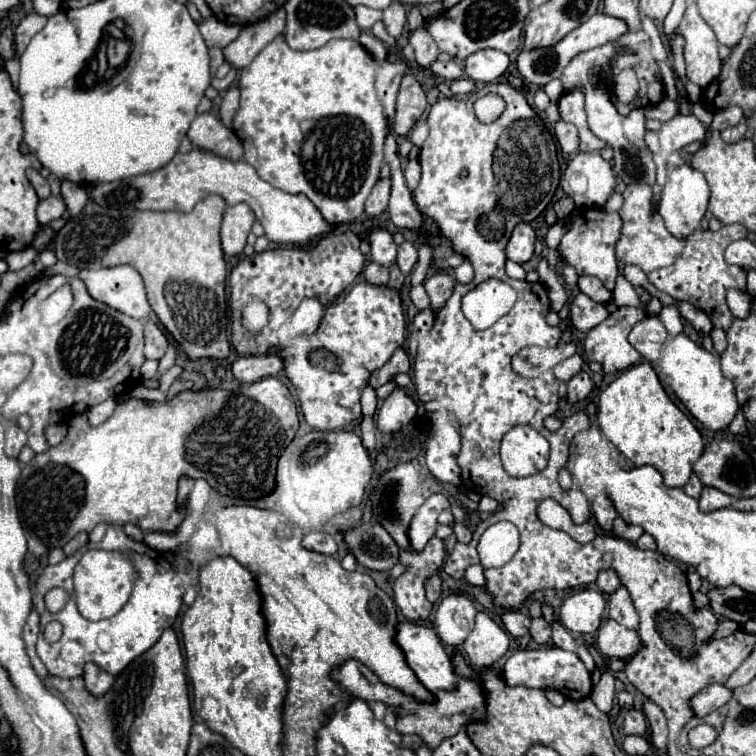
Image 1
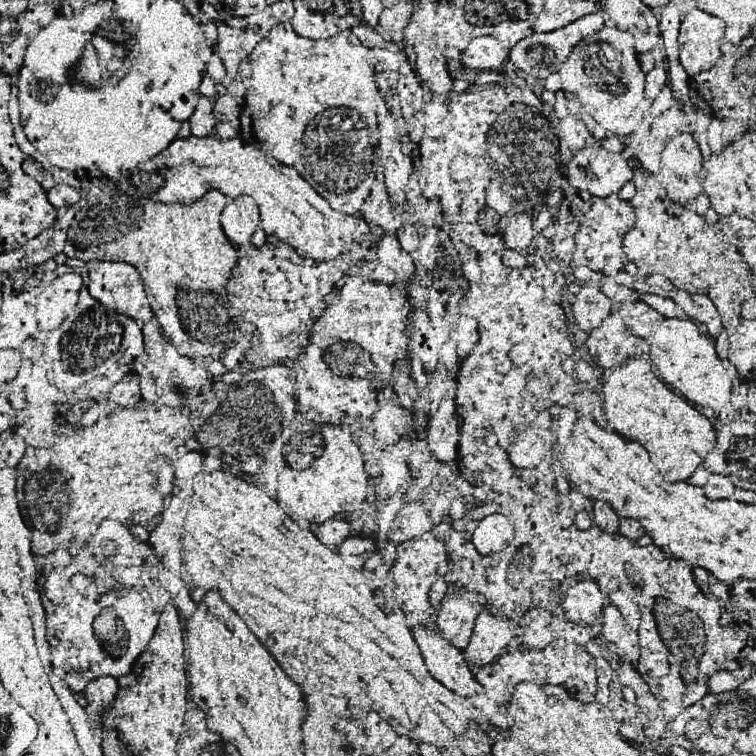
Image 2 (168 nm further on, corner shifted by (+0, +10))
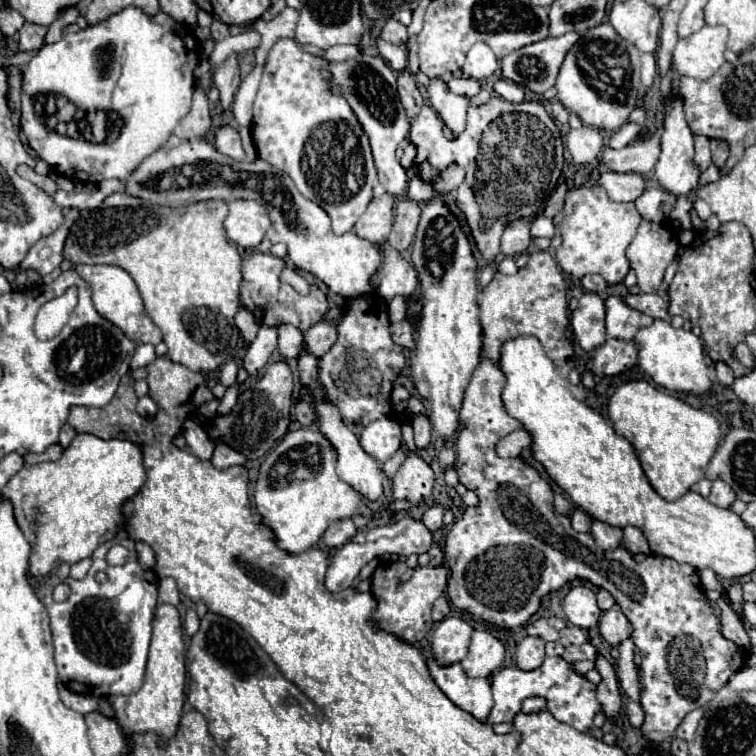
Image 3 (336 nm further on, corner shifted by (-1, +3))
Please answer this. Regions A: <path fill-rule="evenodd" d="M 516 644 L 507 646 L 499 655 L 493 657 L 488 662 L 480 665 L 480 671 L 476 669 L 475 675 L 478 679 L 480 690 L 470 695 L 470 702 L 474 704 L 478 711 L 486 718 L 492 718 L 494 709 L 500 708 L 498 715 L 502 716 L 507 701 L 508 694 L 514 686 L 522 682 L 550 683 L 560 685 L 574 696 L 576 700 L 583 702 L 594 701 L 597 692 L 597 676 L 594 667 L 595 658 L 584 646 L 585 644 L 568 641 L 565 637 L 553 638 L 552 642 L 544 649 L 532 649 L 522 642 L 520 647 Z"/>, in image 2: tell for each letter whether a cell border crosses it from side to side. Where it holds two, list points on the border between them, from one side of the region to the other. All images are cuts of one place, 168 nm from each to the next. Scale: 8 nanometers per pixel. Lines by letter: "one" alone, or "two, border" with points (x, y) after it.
A: one

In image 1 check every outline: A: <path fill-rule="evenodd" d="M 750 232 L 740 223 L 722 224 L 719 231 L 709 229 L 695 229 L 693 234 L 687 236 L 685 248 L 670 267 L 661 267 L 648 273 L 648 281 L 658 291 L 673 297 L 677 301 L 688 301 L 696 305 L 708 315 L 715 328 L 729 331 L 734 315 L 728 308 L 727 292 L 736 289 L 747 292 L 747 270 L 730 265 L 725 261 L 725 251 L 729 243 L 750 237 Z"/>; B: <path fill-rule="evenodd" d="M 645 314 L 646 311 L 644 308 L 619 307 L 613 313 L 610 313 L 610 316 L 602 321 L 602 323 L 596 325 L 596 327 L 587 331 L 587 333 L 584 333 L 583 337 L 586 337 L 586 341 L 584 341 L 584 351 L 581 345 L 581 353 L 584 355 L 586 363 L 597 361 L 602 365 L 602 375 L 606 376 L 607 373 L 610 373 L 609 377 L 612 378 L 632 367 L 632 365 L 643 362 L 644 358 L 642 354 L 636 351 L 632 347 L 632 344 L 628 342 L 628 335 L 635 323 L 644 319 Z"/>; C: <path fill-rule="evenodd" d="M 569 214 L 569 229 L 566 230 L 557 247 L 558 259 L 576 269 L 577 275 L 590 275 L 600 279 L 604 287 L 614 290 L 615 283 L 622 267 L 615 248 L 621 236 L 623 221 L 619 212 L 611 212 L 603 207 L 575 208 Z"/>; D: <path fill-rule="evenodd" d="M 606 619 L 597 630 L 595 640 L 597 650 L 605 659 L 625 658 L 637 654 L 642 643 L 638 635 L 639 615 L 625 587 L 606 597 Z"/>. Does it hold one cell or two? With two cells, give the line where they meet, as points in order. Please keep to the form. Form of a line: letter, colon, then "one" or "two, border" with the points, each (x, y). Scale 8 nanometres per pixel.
A: one
B: one
C: one
D: two, border (607, 617), (611, 617), (624, 626), (636, 630)

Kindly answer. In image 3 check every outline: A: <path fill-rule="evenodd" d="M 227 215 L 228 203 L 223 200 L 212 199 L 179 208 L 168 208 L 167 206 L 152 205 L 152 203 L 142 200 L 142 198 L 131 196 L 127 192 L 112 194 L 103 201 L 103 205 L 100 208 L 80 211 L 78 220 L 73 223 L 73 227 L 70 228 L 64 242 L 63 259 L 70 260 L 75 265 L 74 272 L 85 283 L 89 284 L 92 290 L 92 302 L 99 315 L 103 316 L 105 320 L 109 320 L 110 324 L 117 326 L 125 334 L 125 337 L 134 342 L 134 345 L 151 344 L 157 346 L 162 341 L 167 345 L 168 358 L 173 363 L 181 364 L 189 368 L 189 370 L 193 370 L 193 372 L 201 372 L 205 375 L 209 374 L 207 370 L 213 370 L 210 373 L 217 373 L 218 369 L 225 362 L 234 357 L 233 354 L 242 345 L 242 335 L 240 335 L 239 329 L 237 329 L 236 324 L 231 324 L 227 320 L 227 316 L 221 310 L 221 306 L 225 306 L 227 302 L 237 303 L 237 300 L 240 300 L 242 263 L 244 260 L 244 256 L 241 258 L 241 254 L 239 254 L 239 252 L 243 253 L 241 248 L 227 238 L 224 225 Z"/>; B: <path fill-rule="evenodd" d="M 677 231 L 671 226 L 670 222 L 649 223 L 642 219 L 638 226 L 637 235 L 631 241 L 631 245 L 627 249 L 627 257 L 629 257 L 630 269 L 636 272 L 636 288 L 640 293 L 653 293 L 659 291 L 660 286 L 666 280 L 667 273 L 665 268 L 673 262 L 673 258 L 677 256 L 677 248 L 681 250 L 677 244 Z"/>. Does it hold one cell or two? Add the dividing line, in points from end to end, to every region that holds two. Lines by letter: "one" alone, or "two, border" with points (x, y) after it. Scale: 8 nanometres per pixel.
A: two, border (75, 265), (111, 264), (122, 267), (138, 289), (144, 309), (159, 328), (162, 340)
B: one

